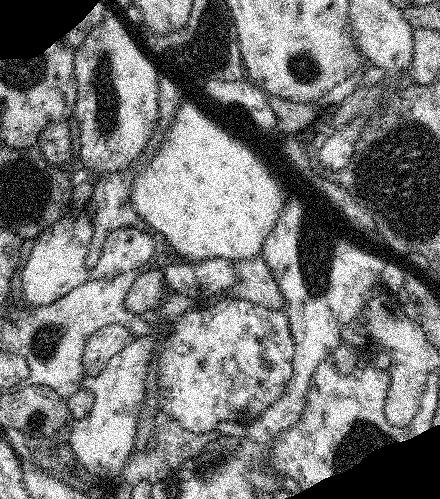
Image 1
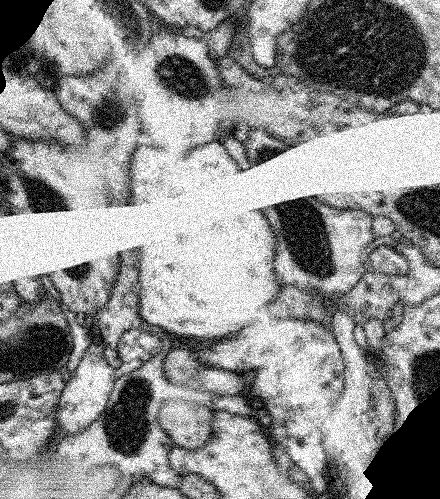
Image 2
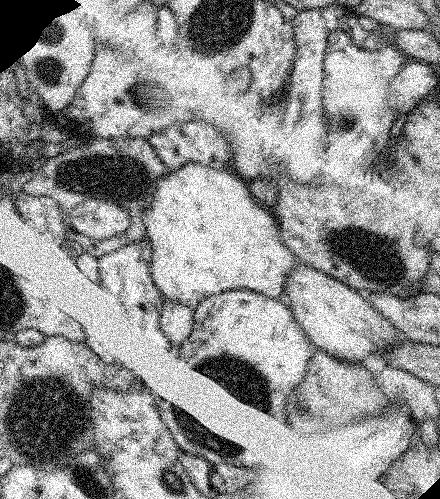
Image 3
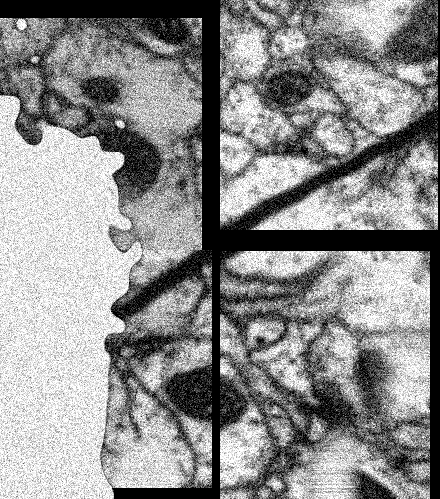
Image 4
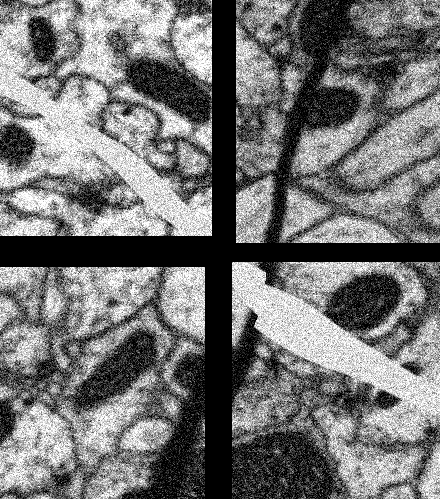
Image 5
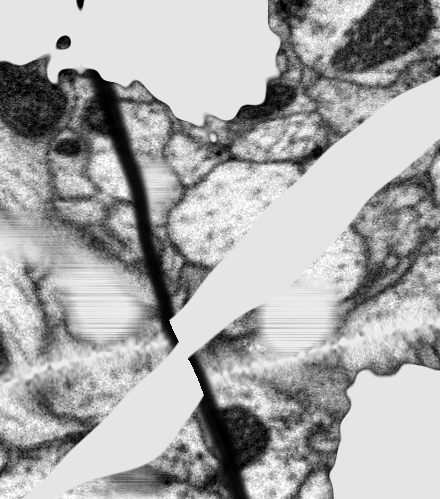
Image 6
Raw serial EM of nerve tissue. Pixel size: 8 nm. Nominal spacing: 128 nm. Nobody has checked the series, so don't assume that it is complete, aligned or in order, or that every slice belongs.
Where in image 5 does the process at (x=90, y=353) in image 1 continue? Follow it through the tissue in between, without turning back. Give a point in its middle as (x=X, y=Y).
(x=133, y=125)

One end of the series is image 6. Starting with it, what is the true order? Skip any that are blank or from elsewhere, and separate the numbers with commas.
6, 4, 3, 5, 2, 1

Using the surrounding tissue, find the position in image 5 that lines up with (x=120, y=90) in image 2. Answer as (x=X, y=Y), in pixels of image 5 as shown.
(x=408, y=212)

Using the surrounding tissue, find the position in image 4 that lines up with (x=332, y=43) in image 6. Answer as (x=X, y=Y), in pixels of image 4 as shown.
(x=358, y=35)

